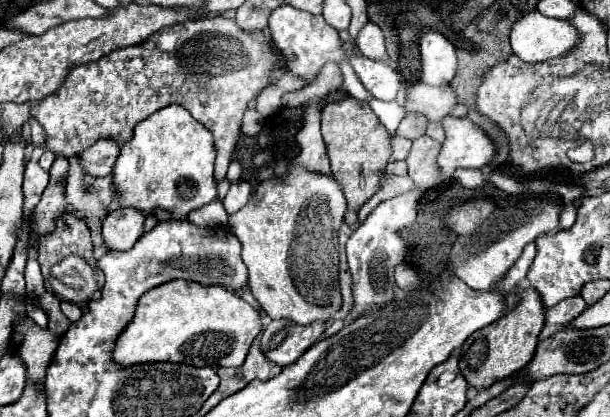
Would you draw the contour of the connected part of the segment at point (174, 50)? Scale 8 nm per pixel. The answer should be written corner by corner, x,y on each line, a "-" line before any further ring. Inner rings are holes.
232,17
188,19
184,23
164,27
152,33
144,41
144,45
138,43
124,49
116,49
94,63
86,63
74,69
54,95
48,95
46,99
42,99
40,103
32,107
32,117
36,117
40,125
46,129
48,141
44,149
56,155
70,157
88,149
92,143
96,143
102,137
112,137
120,145
124,145
132,137
132,131
140,121
144,121
146,117
150,117
152,113
160,111
166,105
178,103
184,109
188,109
196,121
200,121
204,127
212,131
216,151
218,151
214,177
216,177
216,183
220,183
228,171
230,155
238,141
240,123
242,123
246,105
270,83
270,73
276,67
276,63
278,63
278,57
276,53
272,53
270,39
262,31
248,35
236,27

